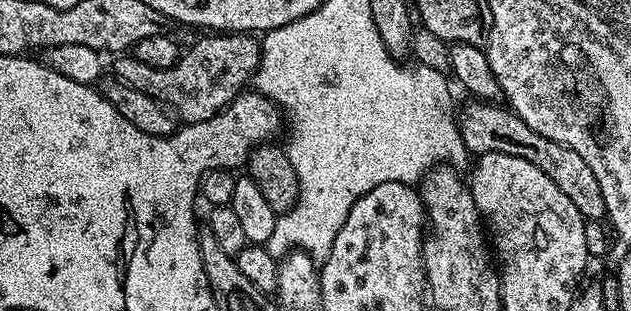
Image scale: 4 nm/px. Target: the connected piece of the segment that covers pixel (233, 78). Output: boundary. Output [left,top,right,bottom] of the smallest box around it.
[114,33,261,124]

